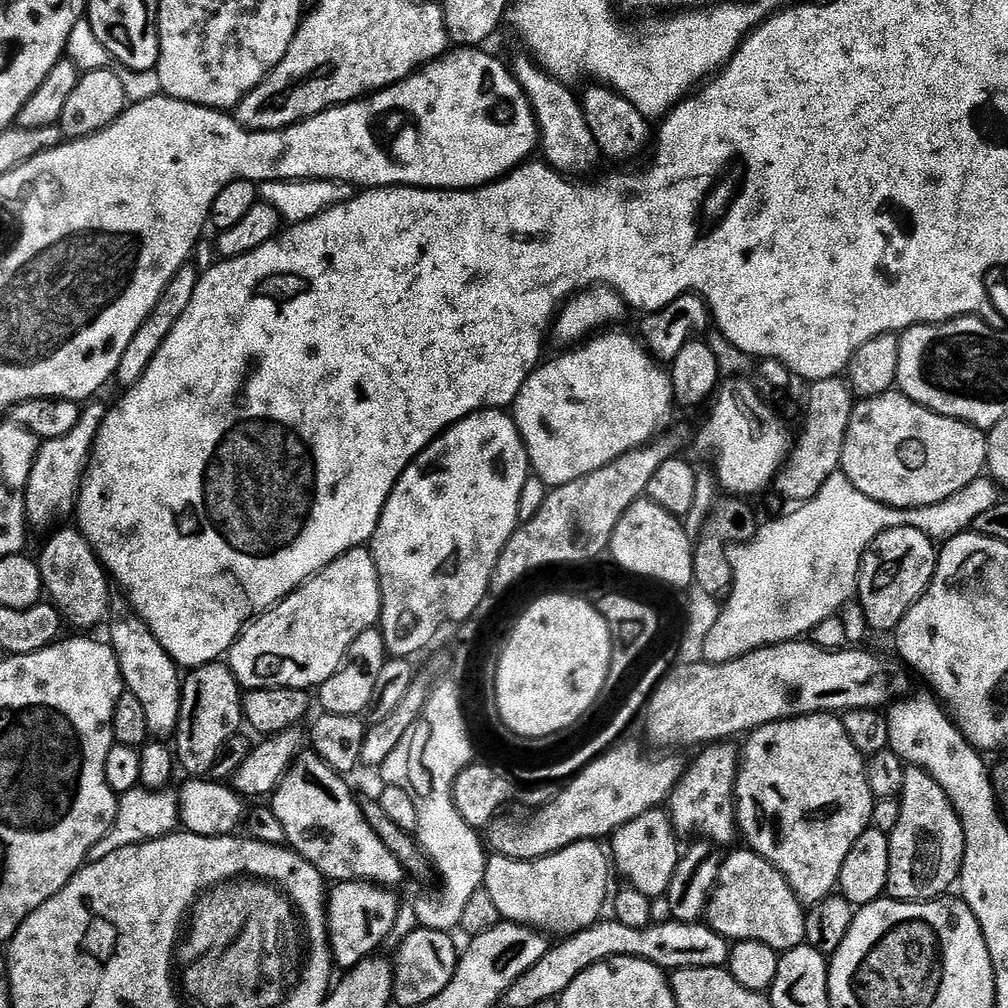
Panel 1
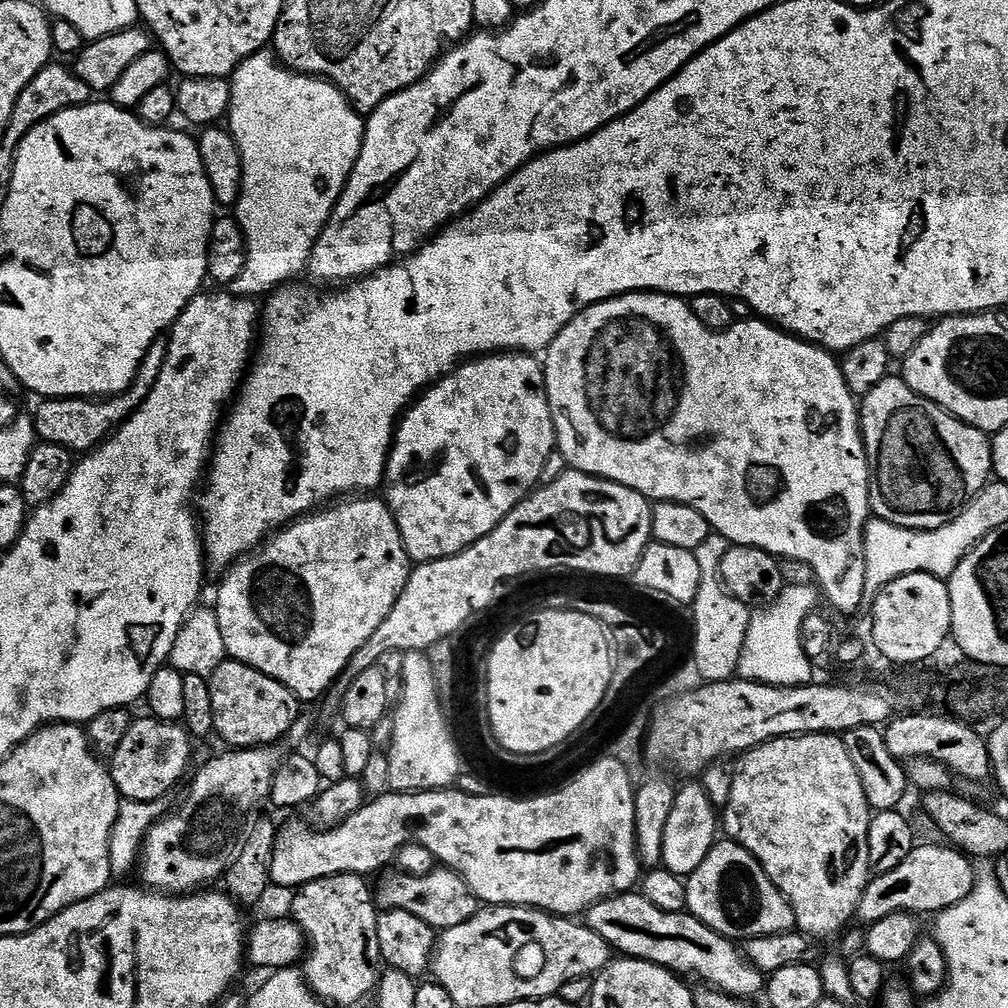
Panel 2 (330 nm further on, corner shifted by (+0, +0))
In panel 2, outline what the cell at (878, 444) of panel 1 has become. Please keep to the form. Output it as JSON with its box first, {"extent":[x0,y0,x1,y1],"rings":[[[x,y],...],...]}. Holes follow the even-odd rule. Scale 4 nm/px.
{"extent":[859,374,993,530],"rings":[[[890,374],[885,380],[878,382],[878,386],[874,386],[874,390],[870,390],[870,394],[863,396],[859,409],[860,433],[864,436],[864,449],[868,455],[868,469],[872,475],[870,478],[871,515],[875,519],[894,522],[894,526],[902,526],[903,528],[917,528],[918,530],[941,528],[942,526],[946,526],[946,522],[958,518],[958,514],[962,514],[964,507],[990,483],[990,477],[993,475],[993,471],[992,442],[989,433],[980,432],[974,426],[970,426],[966,422],[959,420],[958,417],[951,416],[944,408],[940,408],[934,402],[930,402],[925,396],[920,396],[899,375]]]}

